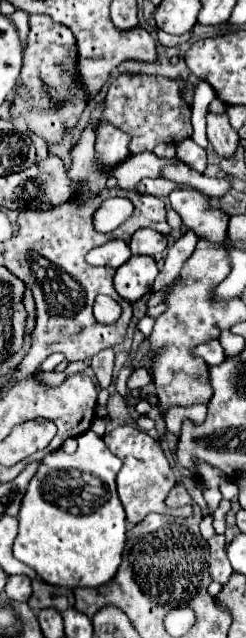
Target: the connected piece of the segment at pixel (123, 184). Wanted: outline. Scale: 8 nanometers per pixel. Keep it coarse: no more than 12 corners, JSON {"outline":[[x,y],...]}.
{"outline":[[154,152],[128,156],[114,176],[120,188],[136,190],[144,178],[160,178],[178,158]]}

